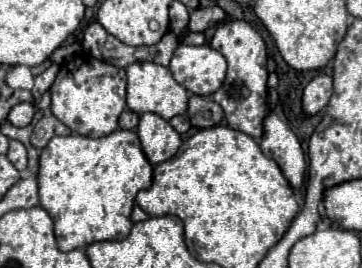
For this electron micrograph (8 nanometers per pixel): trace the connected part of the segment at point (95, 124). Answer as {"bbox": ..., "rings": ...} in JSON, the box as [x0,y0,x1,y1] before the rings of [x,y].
{"bbox":[52,55,126,137],"rings":[[[90,55],[74,57],[60,65],[52,83],[52,113],[74,133],[86,137],[104,137],[118,129],[118,117],[126,107],[126,71],[94,59]]]}

